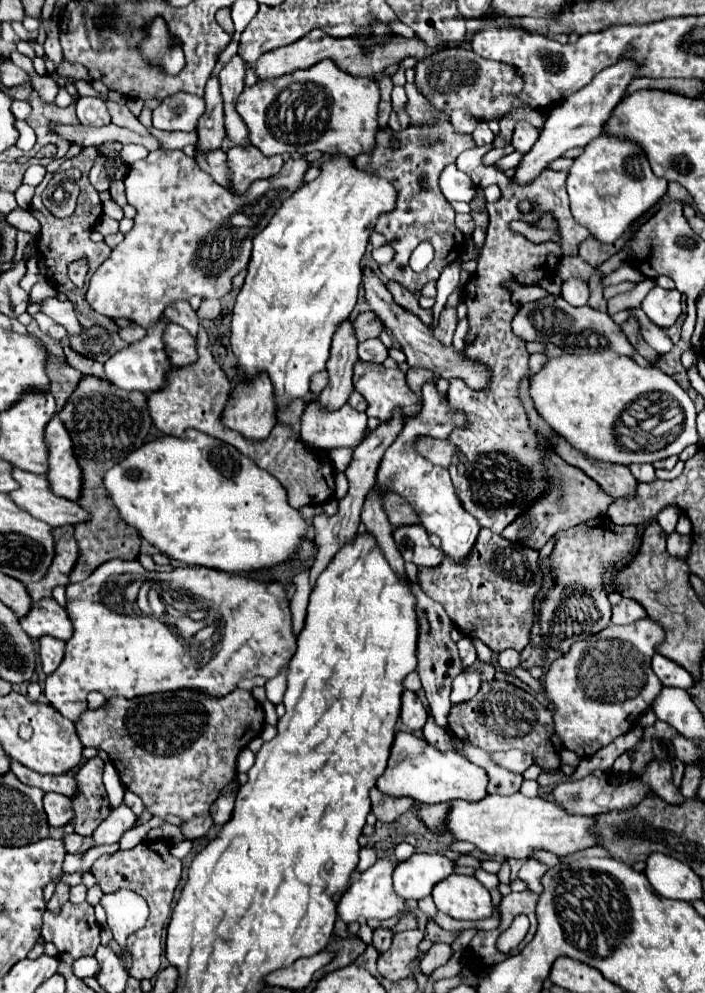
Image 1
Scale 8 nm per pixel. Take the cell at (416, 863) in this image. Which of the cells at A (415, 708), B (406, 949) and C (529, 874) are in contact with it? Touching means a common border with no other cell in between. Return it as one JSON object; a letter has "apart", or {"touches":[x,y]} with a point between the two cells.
{"A":"apart","B":"apart","C":"apart"}

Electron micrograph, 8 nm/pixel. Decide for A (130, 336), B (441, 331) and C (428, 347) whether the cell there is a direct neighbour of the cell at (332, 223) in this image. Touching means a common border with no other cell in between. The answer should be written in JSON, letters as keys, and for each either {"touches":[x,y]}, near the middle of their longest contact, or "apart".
{"A":"apart","B":"apart","C":{"touches":[361,276]}}

